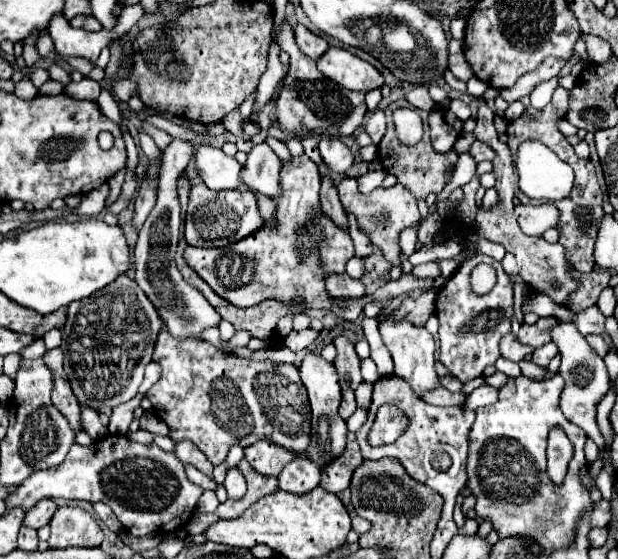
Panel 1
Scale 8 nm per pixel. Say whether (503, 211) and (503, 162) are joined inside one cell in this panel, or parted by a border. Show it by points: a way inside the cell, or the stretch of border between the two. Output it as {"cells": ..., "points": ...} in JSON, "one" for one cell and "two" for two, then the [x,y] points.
{"cells":"one","points":[[506,187]]}

